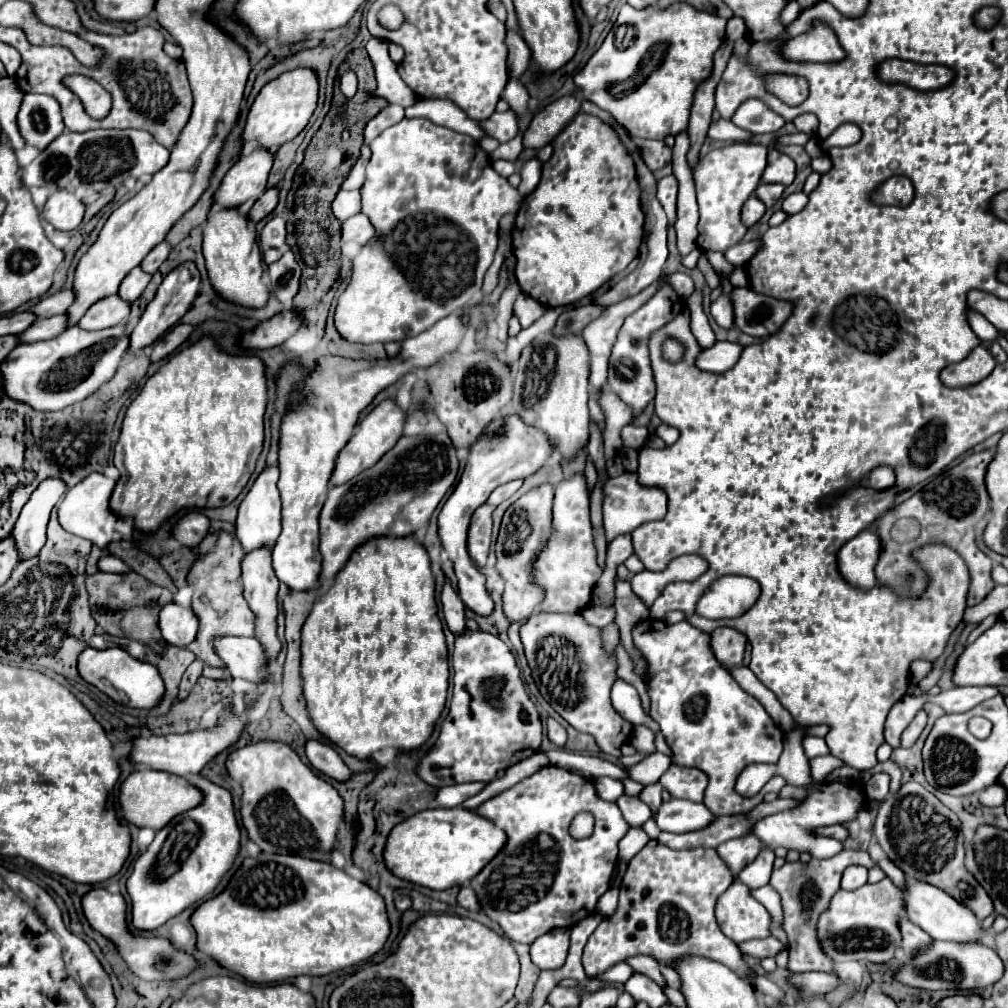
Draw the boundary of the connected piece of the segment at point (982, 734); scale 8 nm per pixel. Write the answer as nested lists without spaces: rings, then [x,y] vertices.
[[[974,717],[974,719],[970,721],[970,731],[972,731],[978,739],[986,739],[988,733],[990,733],[990,723],[988,723],[986,719],[982,719],[982,717]]]

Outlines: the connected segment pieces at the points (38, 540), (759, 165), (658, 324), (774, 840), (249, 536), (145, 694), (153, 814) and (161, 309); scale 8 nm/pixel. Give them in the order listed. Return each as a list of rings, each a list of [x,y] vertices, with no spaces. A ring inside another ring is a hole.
[[[48,477],[30,495],[12,531],[14,539],[18,541],[20,559],[34,557],[38,549],[42,549],[42,543],[46,541],[46,525],[50,519],[50,511],[64,493],[66,483],[60,477]]]
[[[735,143],[714,149],[712,153],[700,158],[693,171],[693,179],[700,209],[698,237],[702,237],[702,249],[724,253],[728,247],[742,241],[746,227],[740,223],[740,209],[760,183],[762,171],[766,167],[766,155],[768,147],[762,144]],[[710,197],[716,199],[716,203],[710,203]]]
[[[662,283],[658,287],[658,291],[654,293],[654,297],[650,297],[638,311],[634,311],[632,315],[626,317],[626,321],[618,333],[618,341],[616,341],[616,345],[612,349],[612,357],[610,357],[608,383],[610,383],[612,391],[616,395],[620,395],[620,399],[624,403],[634,407],[636,415],[654,399],[654,373],[652,373],[652,365],[650,365],[648,341],[650,341],[652,333],[656,333],[666,323],[670,323],[682,309],[684,309],[684,303],[676,295],[676,291],[668,283]]]
[[[822,783],[812,787],[812,793],[808,799],[802,801],[800,807],[792,811],[780,811],[774,815],[768,815],[752,825],[752,831],[756,837],[762,841],[776,845],[776,847],[786,847],[786,849],[796,849],[796,851],[810,851],[814,859],[826,859],[830,855],[840,853],[842,843],[834,837],[816,837],[812,833],[814,827],[824,827],[824,825],[838,825],[838,823],[848,823],[850,819],[856,817],[856,813],[862,809],[864,803],[864,791],[856,783]]]
[[[266,467],[256,477],[252,489],[240,503],[238,519],[236,519],[236,537],[240,539],[244,553],[250,553],[258,549],[260,545],[270,545],[272,549],[280,535],[280,493],[278,493],[276,483],[278,483],[278,467]]]
[[[86,647],[78,657],[78,671],[88,683],[96,685],[110,699],[114,699],[126,707],[150,709],[164,695],[164,683],[158,675],[158,669],[152,667],[150,663],[134,659],[130,653],[126,653],[124,649],[118,649],[118,647],[110,647],[110,649],[102,649],[102,651]]]
[[[142,769],[142,771],[134,771],[126,777],[126,781],[120,785],[118,801],[122,807],[124,819],[128,823],[132,823],[136,827],[150,827],[154,831],[160,831],[162,825],[166,825],[172,817],[198,805],[202,801],[202,793],[194,785],[190,785],[184,777],[164,773],[164,771]]]
[[[190,261],[186,265],[178,265],[178,269],[174,269],[174,273],[168,273],[168,277],[158,287],[156,297],[148,303],[148,307],[144,309],[138,325],[134,327],[134,331],[130,335],[128,351],[134,353],[142,347],[154,345],[162,333],[166,333],[170,327],[174,327],[184,317],[184,313],[190,309],[194,299],[198,297],[198,287],[200,287],[200,273],[198,273],[196,265],[190,265]]]

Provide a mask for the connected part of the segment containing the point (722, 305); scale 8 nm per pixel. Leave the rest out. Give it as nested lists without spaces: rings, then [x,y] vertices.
[[[721,294],[720,297],[710,305],[710,313],[724,329],[730,329],[734,325],[734,313],[730,294]]]

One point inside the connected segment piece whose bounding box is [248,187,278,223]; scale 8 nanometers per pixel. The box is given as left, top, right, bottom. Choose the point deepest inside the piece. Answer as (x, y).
(269, 200)

